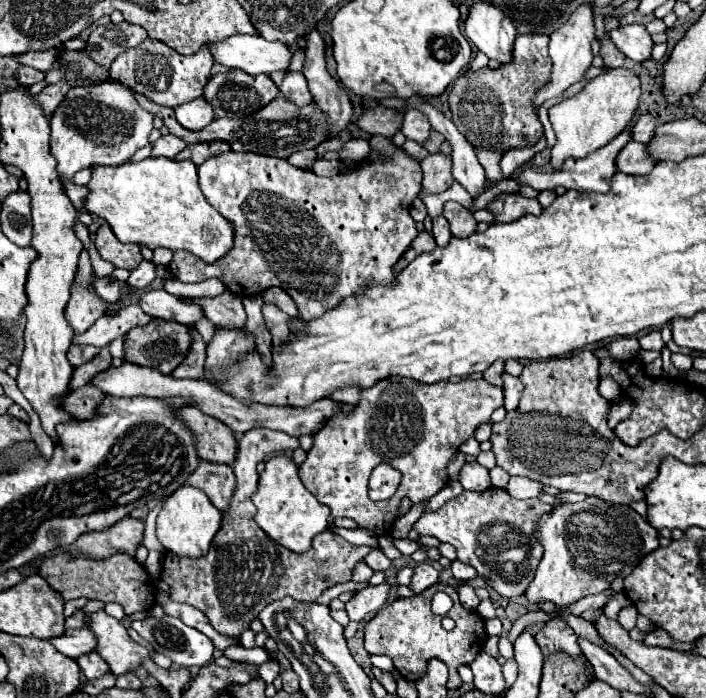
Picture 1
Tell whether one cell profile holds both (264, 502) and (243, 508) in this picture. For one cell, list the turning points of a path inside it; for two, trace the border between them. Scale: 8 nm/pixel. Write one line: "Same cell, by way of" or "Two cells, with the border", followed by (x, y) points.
Two cells, with the border (258, 473), (257, 493), (252, 497), (253, 504), (257, 509), (254, 519), (275, 542), (293, 552), (301, 553), (310, 548), (317, 534), (328, 529)

